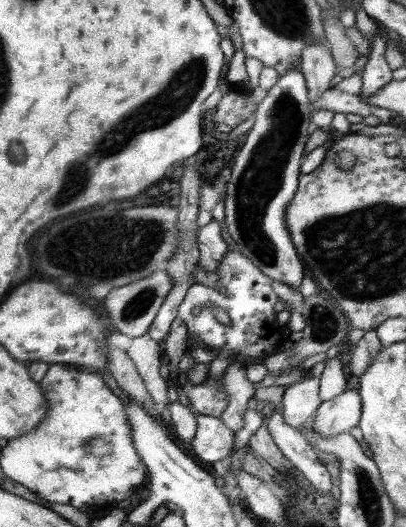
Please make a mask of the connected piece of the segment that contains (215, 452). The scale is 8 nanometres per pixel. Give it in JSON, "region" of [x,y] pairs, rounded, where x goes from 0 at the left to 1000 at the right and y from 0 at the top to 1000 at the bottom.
{"region":[[[480,786],[480,795],[488,805],[470,837],[475,860],[515,879],[564,867],[576,852],[581,822],[542,791]]]}

